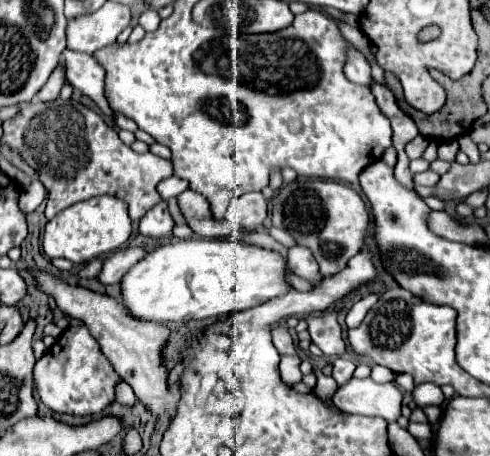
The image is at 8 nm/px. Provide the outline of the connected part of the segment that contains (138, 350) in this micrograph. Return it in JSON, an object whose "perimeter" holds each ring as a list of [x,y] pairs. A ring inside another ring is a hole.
{"perimeter":[[[30,269],[28,273],[36,281],[36,287],[42,293],[46,293],[48,297],[52,297],[64,315],[80,319],[88,327],[90,335],[96,337],[96,341],[100,343],[104,355],[108,357],[108,361],[112,363],[112,367],[120,375],[120,379],[126,381],[134,389],[136,397],[140,401],[144,401],[156,417],[160,417],[162,413],[170,413],[170,417],[174,417],[176,403],[178,403],[182,391],[180,391],[178,383],[172,385],[172,391],[168,391],[168,387],[166,387],[168,373],[162,367],[160,351],[162,351],[162,345],[168,339],[170,331],[164,325],[144,321],[144,319],[132,319],[132,315],[128,315],[124,311],[124,305],[120,301],[116,301],[114,297],[94,293],[80,285],[68,285],[66,281],[62,281],[60,277],[56,277],[50,271]]]}

